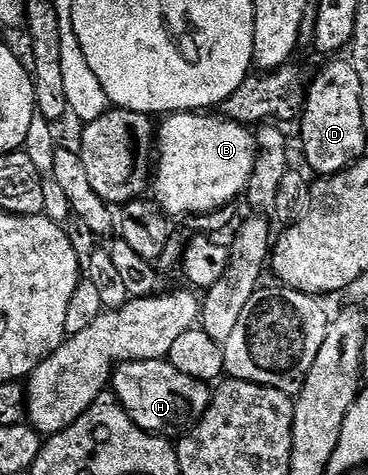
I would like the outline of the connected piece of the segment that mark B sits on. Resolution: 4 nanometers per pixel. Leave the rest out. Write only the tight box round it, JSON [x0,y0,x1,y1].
[154,112,255,219]

